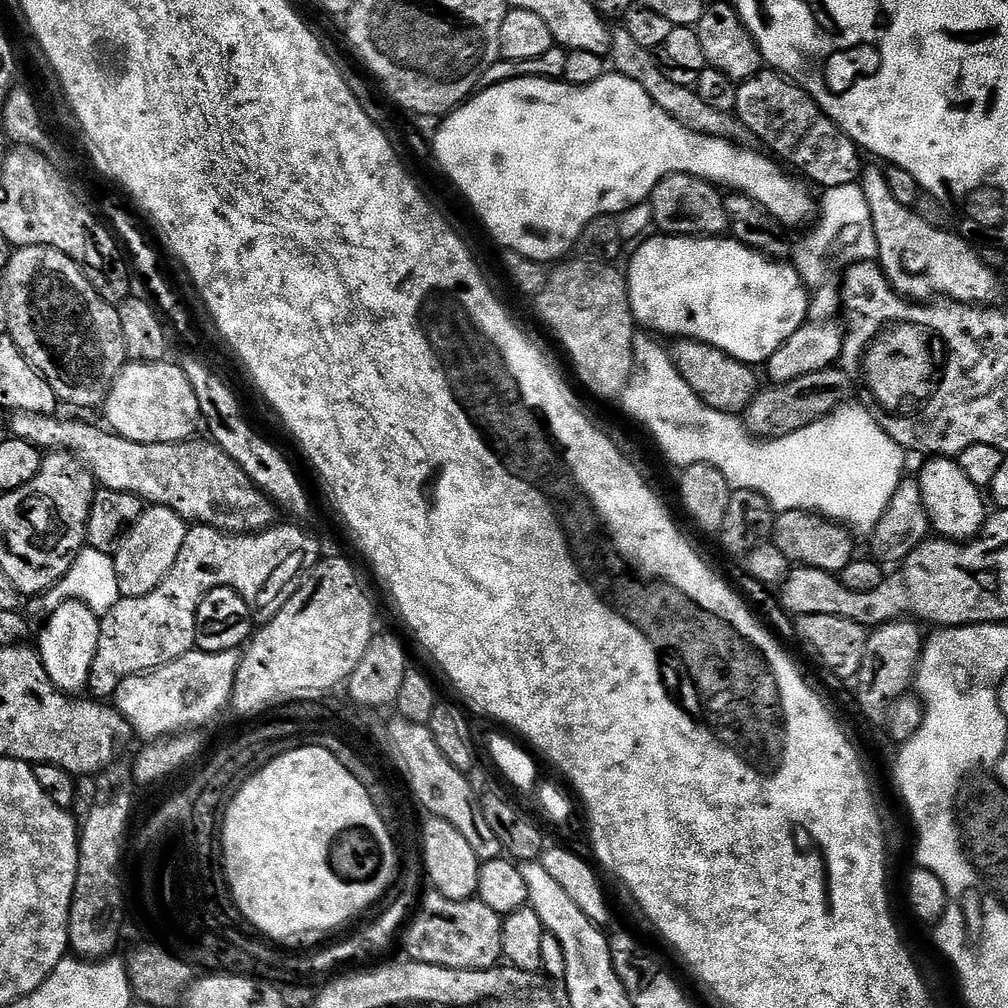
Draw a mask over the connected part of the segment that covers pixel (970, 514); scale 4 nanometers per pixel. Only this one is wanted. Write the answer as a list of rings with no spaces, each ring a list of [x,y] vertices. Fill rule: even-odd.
[[[928,458],[925,461],[924,469],[921,470],[920,476],[918,475],[918,483],[931,531],[937,537],[957,542],[967,542],[972,537],[978,536],[986,519],[985,493],[976,488],[974,482],[966,478],[966,474],[962,474],[955,459]]]

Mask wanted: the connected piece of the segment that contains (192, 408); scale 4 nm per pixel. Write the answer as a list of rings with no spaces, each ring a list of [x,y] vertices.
[[[129,362],[120,371],[120,376],[108,391],[106,409],[108,408],[108,424],[115,435],[133,440],[135,444],[180,444],[183,440],[191,440],[197,435],[196,423],[201,423],[198,398],[190,386],[179,363],[172,362]]]

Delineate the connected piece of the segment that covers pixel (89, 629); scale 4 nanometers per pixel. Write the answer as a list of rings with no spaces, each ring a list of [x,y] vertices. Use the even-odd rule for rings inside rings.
[[[68,600],[59,604],[47,620],[48,625],[40,632],[40,648],[38,647],[38,660],[43,675],[59,691],[65,694],[75,693],[75,688],[83,689],[87,683],[87,675],[97,650],[100,621],[80,600]]]

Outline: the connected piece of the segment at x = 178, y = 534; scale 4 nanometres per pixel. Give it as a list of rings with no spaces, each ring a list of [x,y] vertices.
[[[148,506],[141,511],[138,522],[134,522],[134,526],[114,552],[121,597],[139,598],[150,594],[150,590],[157,588],[168,577],[182,550],[182,542],[188,529],[189,525],[170,508]]]

